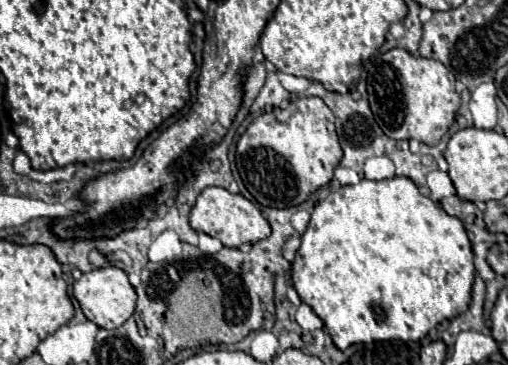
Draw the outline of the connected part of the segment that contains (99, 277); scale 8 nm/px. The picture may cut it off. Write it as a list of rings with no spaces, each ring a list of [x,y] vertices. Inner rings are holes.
[[[105,267],[105,269],[95,269],[89,273],[83,273],[81,279],[73,283],[73,297],[79,301],[79,307],[83,315],[97,323],[101,329],[117,329],[121,327],[135,311],[135,301],[137,293],[133,285],[129,283],[127,275],[117,269],[117,267]]]

